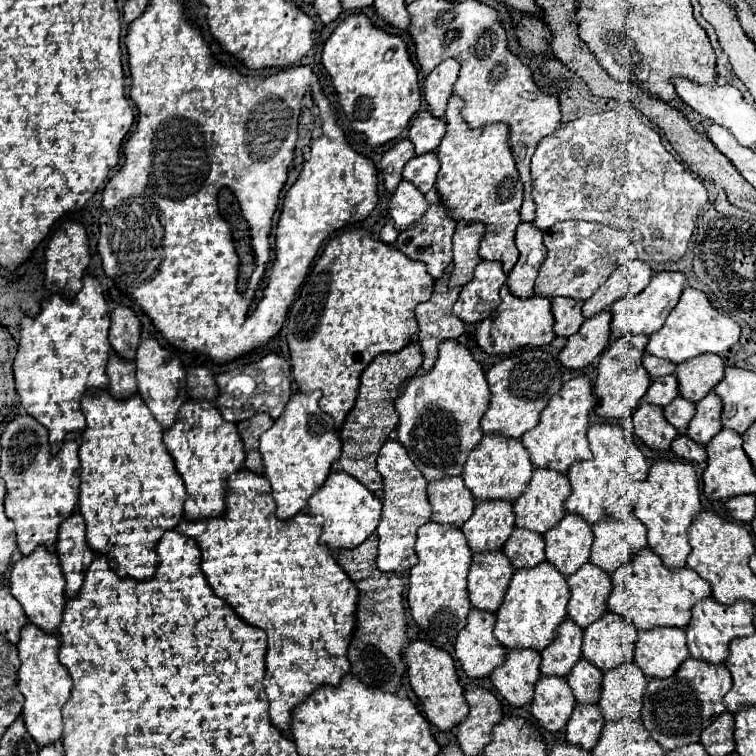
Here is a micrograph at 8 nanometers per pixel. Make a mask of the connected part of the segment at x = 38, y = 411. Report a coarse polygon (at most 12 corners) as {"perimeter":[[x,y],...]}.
{"perimeter":[[84,276],[20,324],[20,404],[56,454],[108,388],[110,312]]}

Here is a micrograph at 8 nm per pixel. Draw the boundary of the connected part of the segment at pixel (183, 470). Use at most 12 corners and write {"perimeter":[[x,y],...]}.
{"perimeter":[[186,400],[164,444],[184,518],[222,516],[246,458],[236,424]]}

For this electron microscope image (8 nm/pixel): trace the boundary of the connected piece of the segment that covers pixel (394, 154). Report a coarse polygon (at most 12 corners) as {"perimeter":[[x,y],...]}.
{"perimeter":[[396,142],[380,160],[384,188],[392,194],[406,162],[412,142]]}

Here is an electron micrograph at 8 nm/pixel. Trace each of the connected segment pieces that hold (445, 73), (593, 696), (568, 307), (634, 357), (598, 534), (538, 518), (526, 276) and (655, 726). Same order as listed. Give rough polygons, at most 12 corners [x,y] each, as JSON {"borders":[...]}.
{"borders":[[[444,60],[424,82],[428,112],[444,116],[460,64]],[[580,660],[566,678],[578,704],[598,704],[602,672]],[[552,298],[554,332],[570,338],[584,322],[580,300]],[[646,336],[602,352],[598,416],[626,418],[650,386],[640,366]],[[636,520],[592,526],[590,562],[606,574],[646,548]],[[536,468],[514,502],[516,526],[544,534],[564,518],[570,484]],[[520,224],[520,258],[508,274],[508,288],[522,300],[532,296],[546,258],[544,232]],[[688,658],[648,680],[642,724],[664,748],[700,740],[724,710],[724,664]]]}

